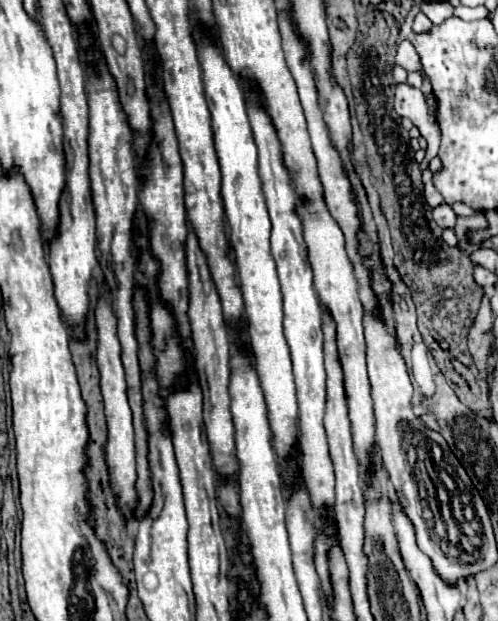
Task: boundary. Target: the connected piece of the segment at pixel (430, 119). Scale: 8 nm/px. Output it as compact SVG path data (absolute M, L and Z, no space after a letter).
M397 85L395 89L395 111L401 117L411 119L411 123L421 131L421 135L427 139L427 151L425 151L425 159L419 163L421 171L425 171L429 167L429 161L433 157L437 157L437 149L439 149L439 125L435 121L435 117L427 111L427 103L425 97L419 89L413 89L409 85Z

